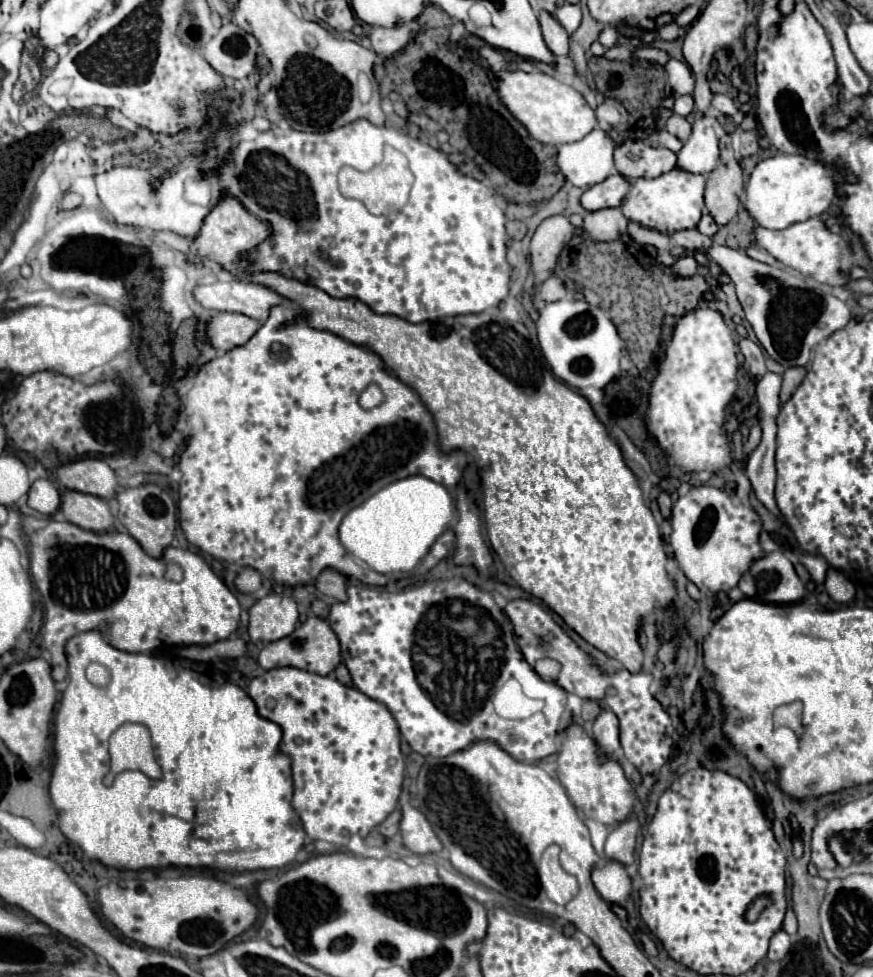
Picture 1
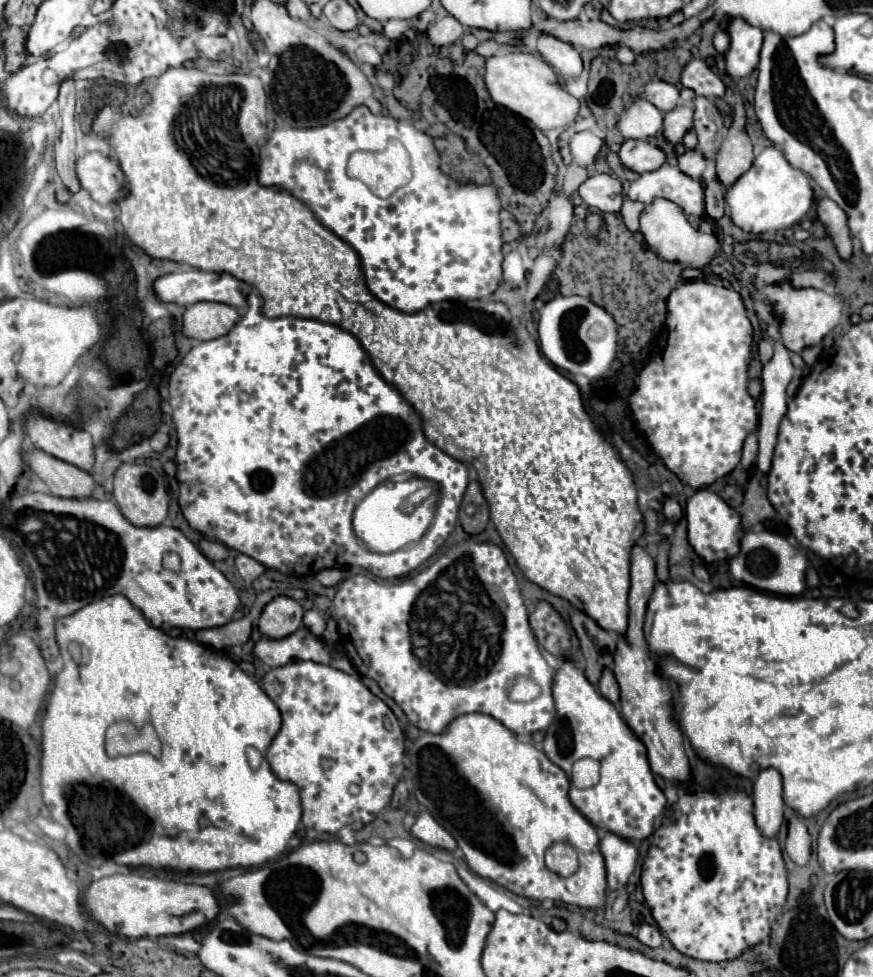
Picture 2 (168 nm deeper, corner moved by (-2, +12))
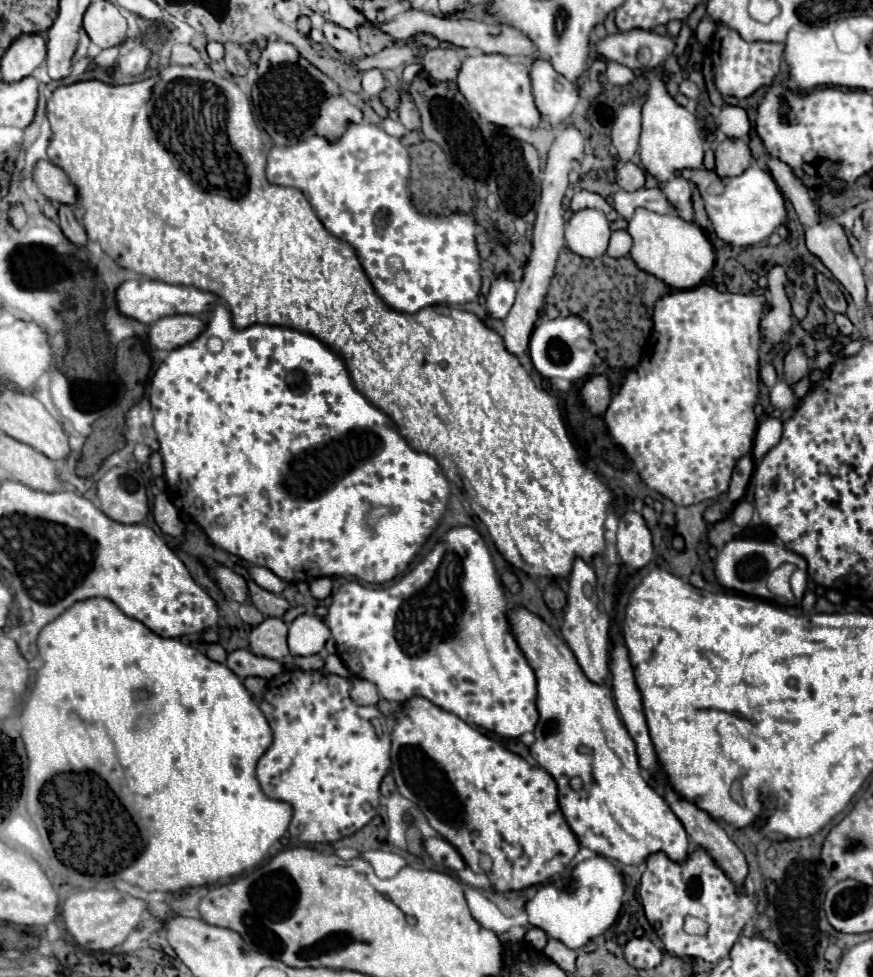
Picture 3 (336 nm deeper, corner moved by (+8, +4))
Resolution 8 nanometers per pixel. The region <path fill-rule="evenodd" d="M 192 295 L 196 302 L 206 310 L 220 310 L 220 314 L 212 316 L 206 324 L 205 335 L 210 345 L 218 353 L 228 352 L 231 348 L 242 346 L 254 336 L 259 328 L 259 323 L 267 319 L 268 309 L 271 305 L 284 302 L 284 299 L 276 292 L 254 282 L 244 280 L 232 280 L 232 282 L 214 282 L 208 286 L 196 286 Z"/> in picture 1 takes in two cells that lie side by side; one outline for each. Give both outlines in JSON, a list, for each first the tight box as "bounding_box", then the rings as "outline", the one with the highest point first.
[{"bounding_box":[192,280,284,323],"outline":[[[244,280],[214,282],[208,286],[200,284],[194,287],[192,295],[206,310],[243,314],[258,323],[266,321],[271,305],[284,302],[284,299],[270,288]]]},{"bounding_box":[205,312,259,353],"outline":[[[220,312],[209,318],[205,335],[218,353],[242,346],[254,336],[259,323],[243,314]]]}]

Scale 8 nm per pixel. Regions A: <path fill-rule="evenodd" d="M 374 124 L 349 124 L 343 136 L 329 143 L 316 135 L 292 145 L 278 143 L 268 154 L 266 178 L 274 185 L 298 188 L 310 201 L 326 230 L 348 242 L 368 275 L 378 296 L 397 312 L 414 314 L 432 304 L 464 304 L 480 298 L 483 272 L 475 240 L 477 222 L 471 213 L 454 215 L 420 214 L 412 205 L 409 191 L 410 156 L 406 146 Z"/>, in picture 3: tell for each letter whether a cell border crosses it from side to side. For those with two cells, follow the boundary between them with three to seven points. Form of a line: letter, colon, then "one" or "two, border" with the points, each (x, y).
A: one

